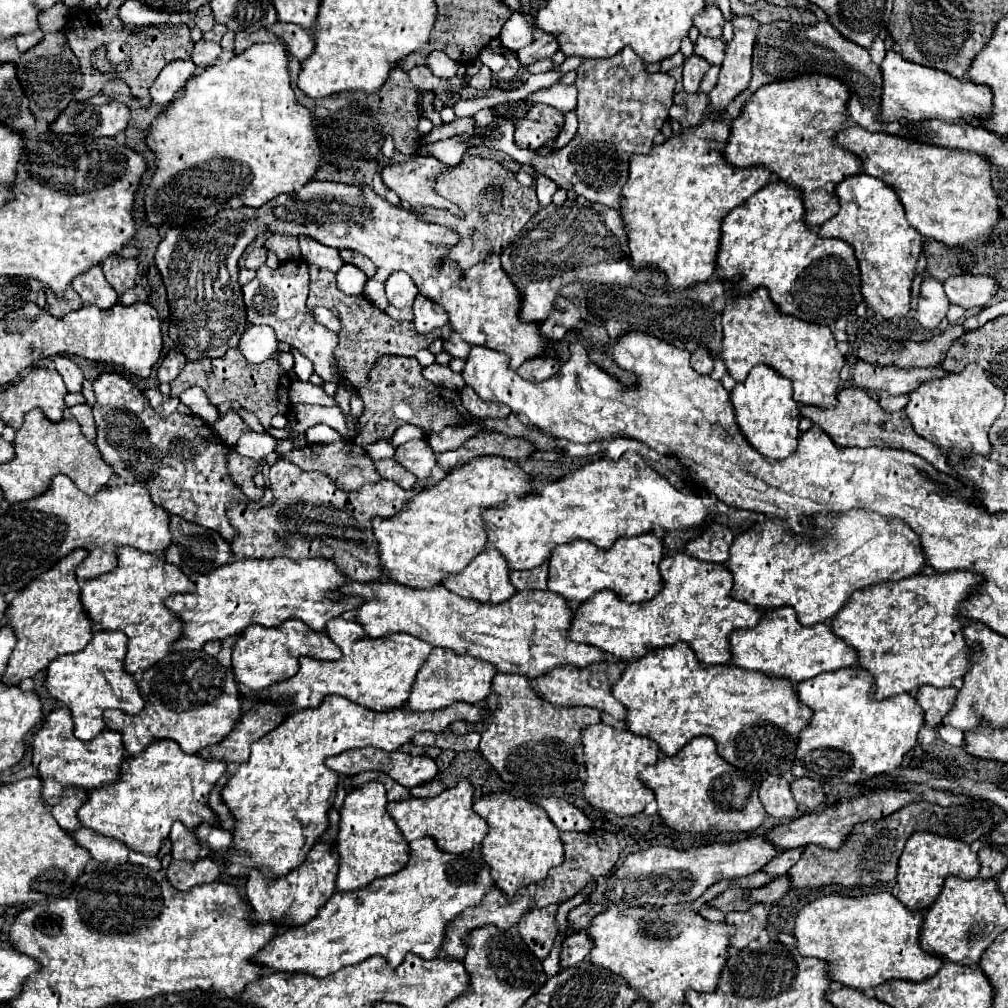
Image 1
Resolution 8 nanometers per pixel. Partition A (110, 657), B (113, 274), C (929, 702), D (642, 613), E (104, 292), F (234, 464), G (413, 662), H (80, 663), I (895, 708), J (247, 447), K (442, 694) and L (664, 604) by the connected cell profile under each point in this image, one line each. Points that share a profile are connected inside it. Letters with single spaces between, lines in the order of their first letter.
A H
B
C
D L
E
F
G
I
J
K

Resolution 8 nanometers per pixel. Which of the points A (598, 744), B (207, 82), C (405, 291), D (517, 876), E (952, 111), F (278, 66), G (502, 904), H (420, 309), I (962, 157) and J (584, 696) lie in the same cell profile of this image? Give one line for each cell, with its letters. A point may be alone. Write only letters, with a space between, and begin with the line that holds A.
A
B F
C
D
E
G
H
I
J

